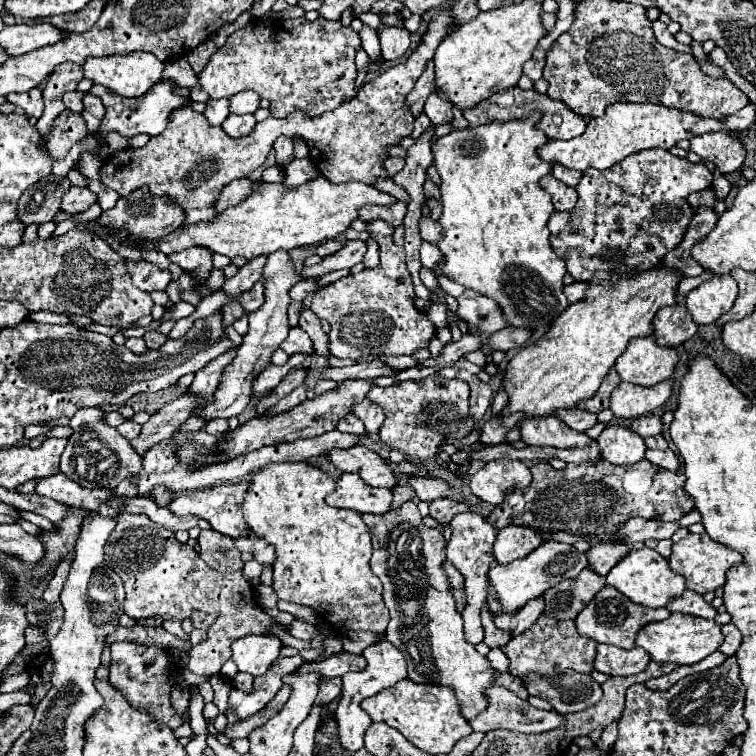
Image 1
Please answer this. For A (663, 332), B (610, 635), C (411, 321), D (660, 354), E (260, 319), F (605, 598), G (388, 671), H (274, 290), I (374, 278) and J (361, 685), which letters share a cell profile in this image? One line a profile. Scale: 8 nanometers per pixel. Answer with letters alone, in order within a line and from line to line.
A
B F
C I
D
E H
G J

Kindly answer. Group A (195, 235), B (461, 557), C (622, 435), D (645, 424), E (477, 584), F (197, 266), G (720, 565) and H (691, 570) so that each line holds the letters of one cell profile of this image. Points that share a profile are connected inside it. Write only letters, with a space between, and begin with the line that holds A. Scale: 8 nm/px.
A
B E
C
D
F
G H

